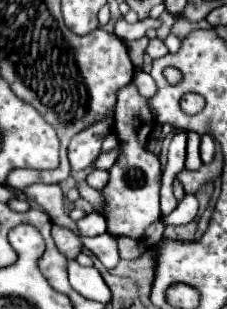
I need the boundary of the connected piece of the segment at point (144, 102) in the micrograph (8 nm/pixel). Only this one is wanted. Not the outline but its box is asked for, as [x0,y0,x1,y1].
[102,83,162,239]

